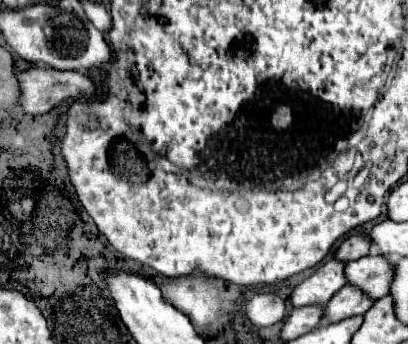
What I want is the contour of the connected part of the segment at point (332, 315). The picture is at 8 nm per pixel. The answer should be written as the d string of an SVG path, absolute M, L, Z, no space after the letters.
M345 285L323 307L323 321L337 323L337 321L343 321L347 317L363 315L363 313L367 313L367 309L371 305L373 305L373 301L367 295L363 295L357 287Z

